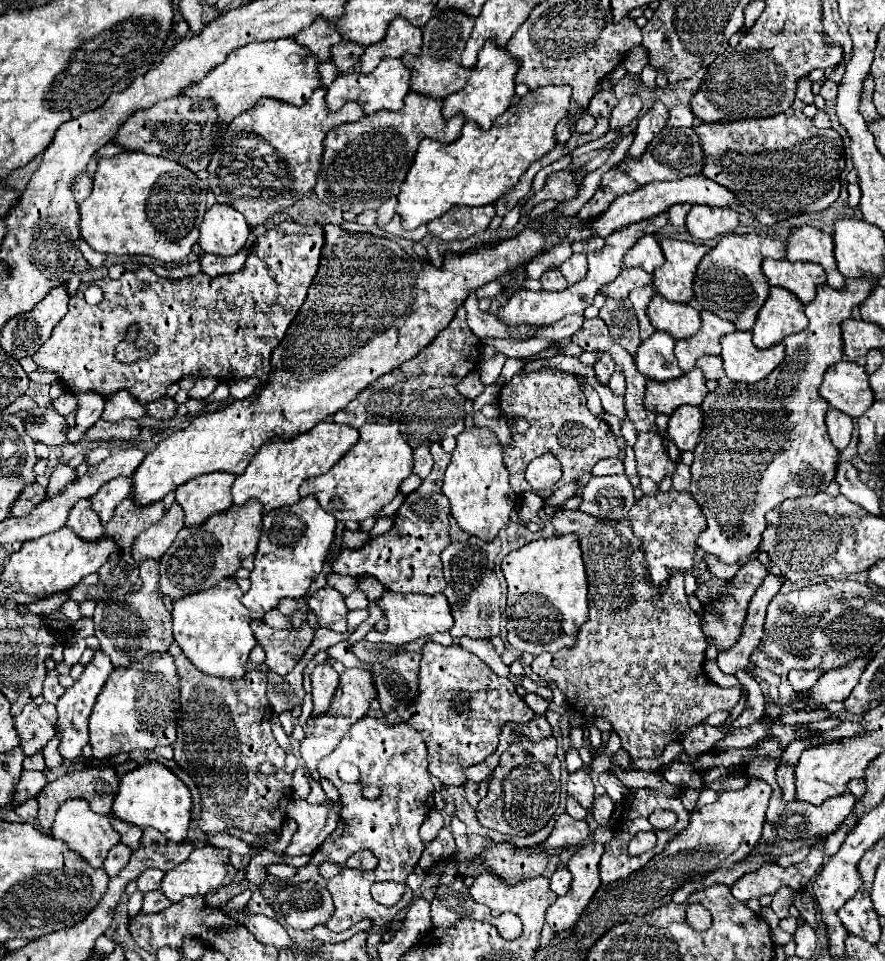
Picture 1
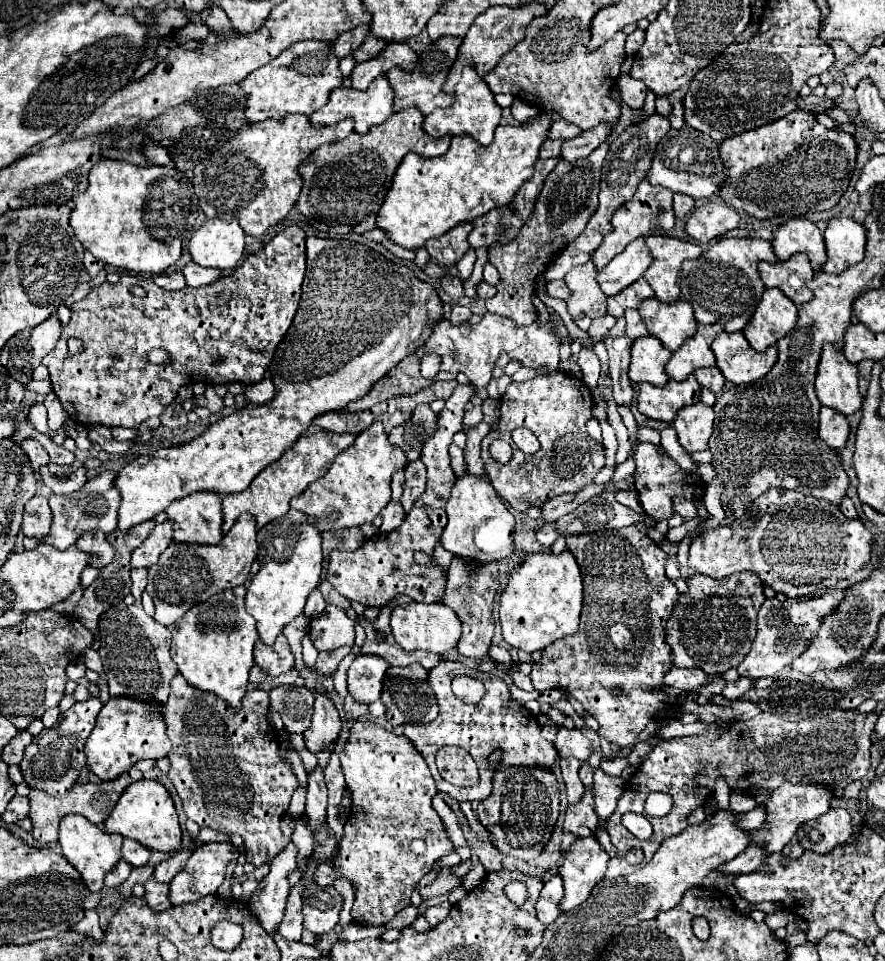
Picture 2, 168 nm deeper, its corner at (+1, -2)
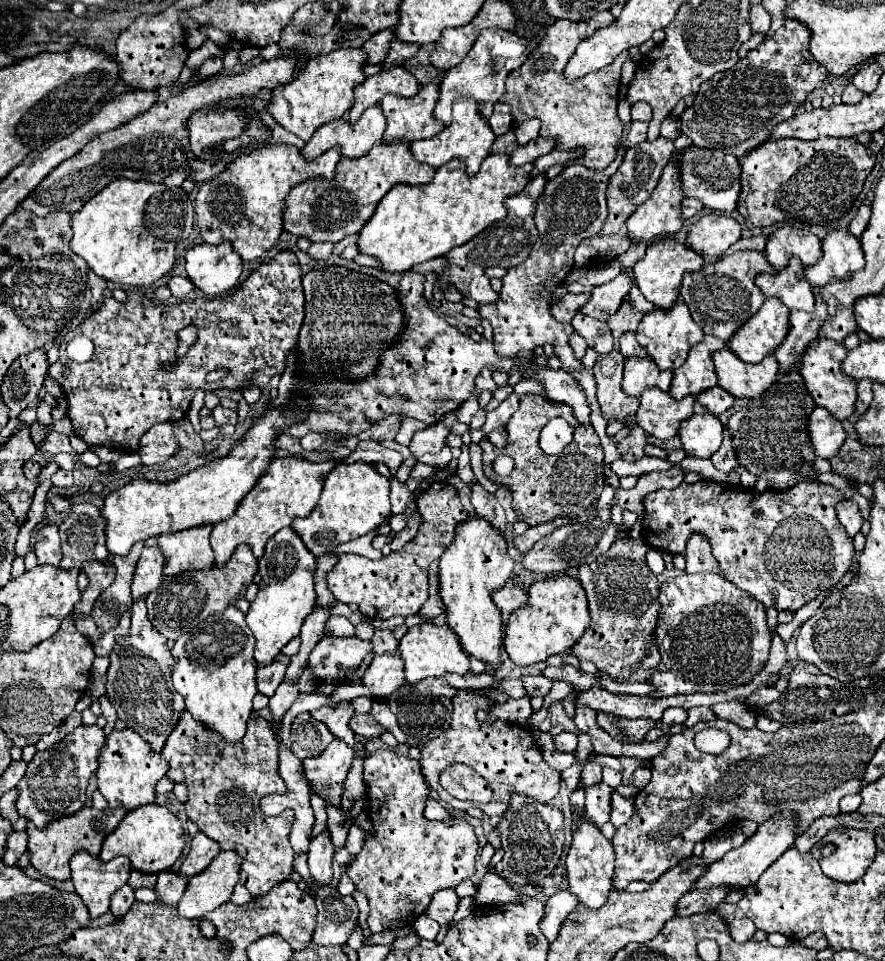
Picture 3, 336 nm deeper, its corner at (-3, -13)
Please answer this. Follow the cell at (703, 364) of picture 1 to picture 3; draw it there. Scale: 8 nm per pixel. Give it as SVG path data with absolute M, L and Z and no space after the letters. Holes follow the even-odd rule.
M714 386L710 388L708 392L702 392L698 398L696 398L708 412L720 416L724 412L728 412L732 406L734 406L734 396L730 396L726 390Z

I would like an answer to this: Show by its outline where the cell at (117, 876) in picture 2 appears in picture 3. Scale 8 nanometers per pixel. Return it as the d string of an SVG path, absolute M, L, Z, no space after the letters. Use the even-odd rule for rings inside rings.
M124 884L114 896L112 896L112 904L110 904L110 912L112 912L112 916L116 918L116 920L122 920L124 916L126 916L126 912L130 910L130 906L134 904L134 890L128 886L128 884Z

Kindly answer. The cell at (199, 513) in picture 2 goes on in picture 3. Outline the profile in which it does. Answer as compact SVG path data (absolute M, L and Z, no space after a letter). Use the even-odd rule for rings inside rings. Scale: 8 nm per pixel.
M212 526L190 528L158 538L158 548L164 554L164 576L176 576L186 570L208 570L214 566L214 552L210 548Z

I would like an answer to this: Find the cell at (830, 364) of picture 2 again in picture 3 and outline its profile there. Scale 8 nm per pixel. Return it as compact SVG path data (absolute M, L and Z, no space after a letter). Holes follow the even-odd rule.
M816 338L806 348L802 364L800 364L804 386L806 386L808 394L814 398L816 406L826 408L838 420L848 418L854 412L854 402L856 402L856 382L854 382L854 378L846 376L840 370L840 362L844 360L846 352L848 350L846 350L846 346L842 342L826 340L826 338Z

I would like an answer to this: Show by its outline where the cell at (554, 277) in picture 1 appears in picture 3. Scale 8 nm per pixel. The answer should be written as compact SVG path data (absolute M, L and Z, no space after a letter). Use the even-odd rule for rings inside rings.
M584 292L584 294L566 294L562 300L558 300L558 302L552 306L550 314L552 314L558 322L570 322L572 316L576 314L576 310L578 310L580 306L584 306L588 298L590 298L590 292Z

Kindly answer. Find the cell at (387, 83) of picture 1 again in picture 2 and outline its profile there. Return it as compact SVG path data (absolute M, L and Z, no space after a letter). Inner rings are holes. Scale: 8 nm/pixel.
M382 73L382 77L376 77L366 91L358 91L358 89L352 89L352 87L334 89L334 93L330 93L328 103L322 109L314 111L310 115L310 121L314 125L334 125L342 117L352 115L354 117L354 129L358 133L366 133L370 127L384 123L392 113L394 113L394 93L390 89L390 81L386 81L386 75Z

